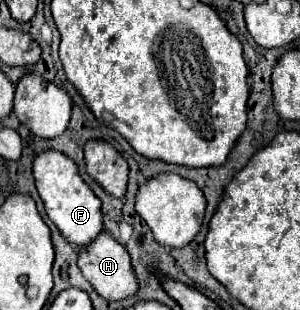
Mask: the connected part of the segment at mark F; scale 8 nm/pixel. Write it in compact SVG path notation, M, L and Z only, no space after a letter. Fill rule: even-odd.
M47 150L39 154L33 162L33 176L39 190L39 196L45 204L45 212L49 220L61 230L63 238L75 248L83 248L85 244L91 244L99 232L103 232L103 212L101 212L101 200L91 192L91 188L81 180L77 166L73 160L69 160L65 154Z

